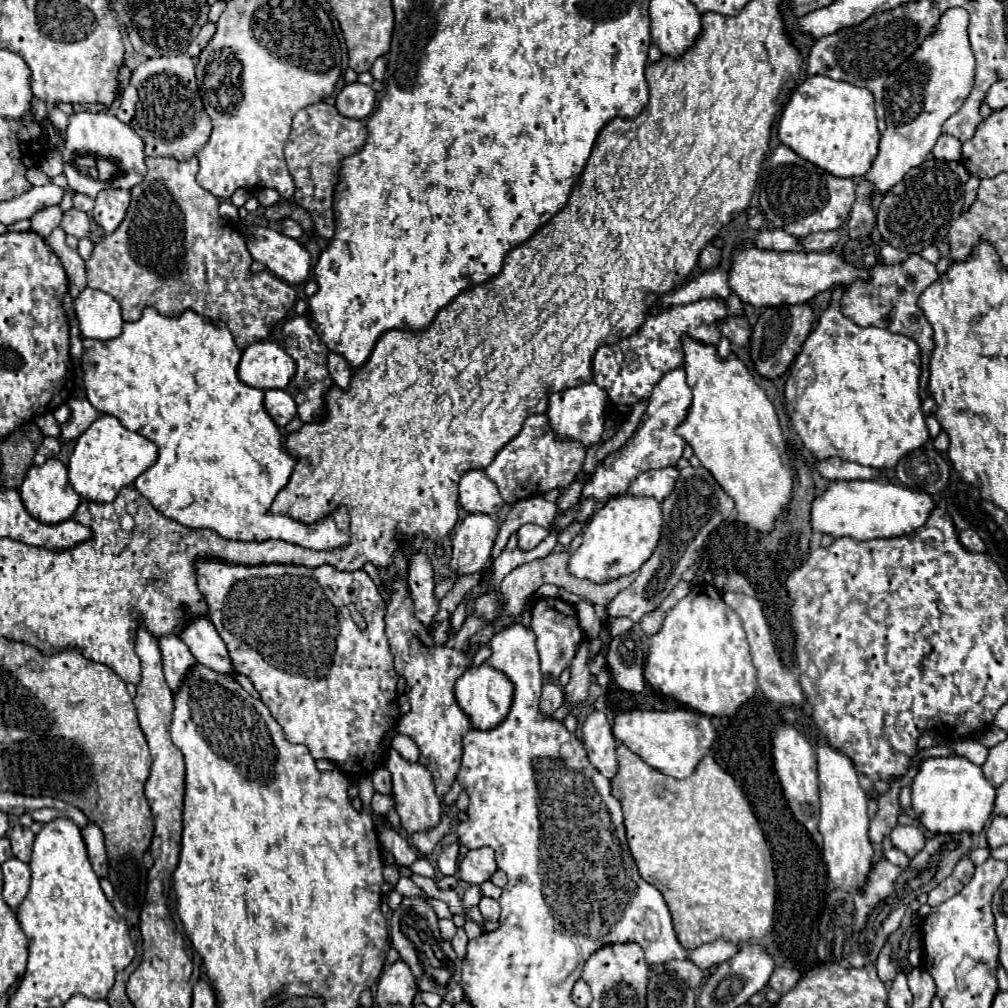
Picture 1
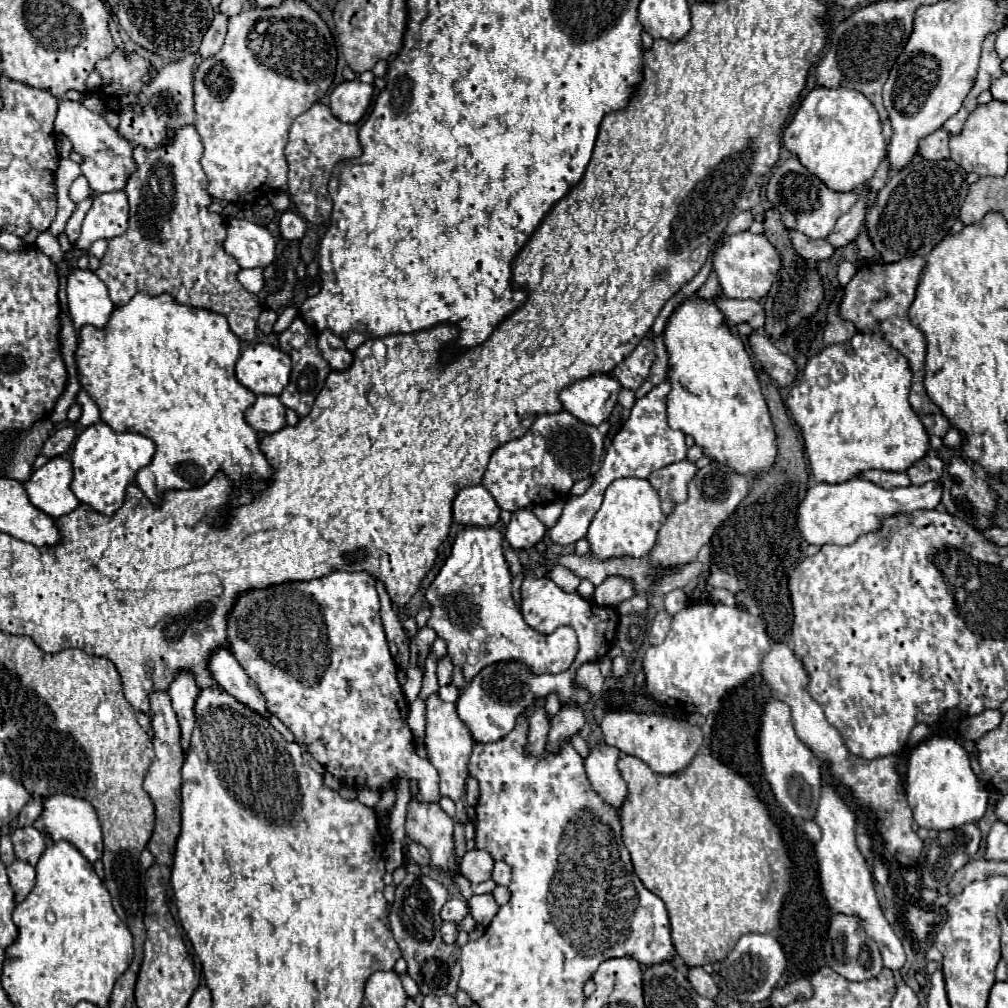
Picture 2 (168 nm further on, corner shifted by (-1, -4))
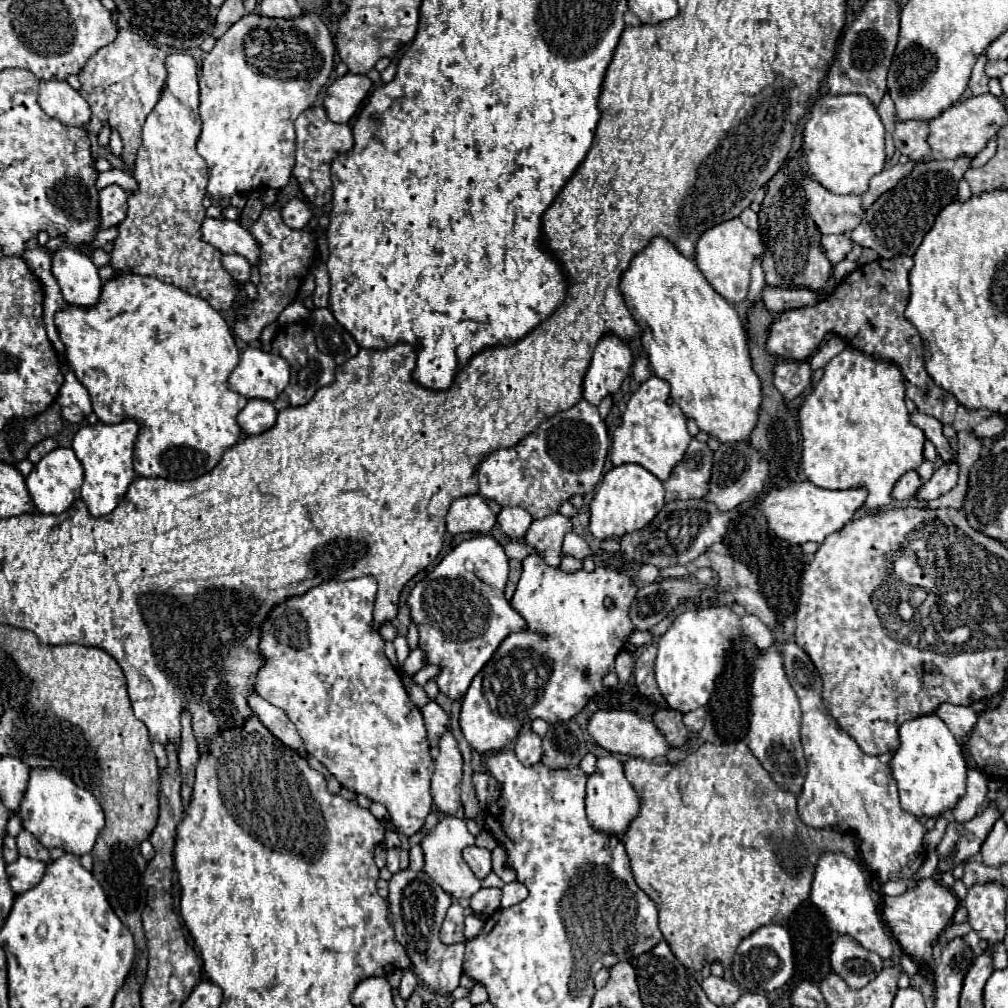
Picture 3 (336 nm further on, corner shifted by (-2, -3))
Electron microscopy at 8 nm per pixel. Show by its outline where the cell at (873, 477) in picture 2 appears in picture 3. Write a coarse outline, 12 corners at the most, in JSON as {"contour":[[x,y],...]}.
{"contour":[[907,471],[893,487],[895,499],[911,499],[919,489],[917,471]]}

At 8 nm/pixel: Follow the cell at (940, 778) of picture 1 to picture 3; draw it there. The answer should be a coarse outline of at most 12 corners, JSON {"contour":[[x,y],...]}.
{"contour":[[937,715],[903,723],[891,761],[901,807],[953,811],[967,761]]}

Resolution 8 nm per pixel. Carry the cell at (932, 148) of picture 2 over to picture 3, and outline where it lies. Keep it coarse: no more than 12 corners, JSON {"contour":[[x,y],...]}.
{"contour":[[897,123],[897,149],[913,161],[931,155],[929,123]]}

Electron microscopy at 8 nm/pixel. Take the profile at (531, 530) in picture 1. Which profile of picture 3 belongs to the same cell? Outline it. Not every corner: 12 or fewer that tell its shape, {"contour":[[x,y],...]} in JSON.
{"contour":[[503,507],[503,533],[521,541],[533,523],[523,507]]}

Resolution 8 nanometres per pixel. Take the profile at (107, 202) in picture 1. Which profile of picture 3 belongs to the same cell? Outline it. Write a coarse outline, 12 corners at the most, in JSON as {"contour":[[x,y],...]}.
{"contour":[[119,185],[99,191],[99,229],[127,217],[127,193]]}

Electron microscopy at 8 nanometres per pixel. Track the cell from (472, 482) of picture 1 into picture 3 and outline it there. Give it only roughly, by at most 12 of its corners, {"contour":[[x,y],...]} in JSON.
{"contour":[[479,493],[457,497],[447,531],[489,533],[497,515]]}

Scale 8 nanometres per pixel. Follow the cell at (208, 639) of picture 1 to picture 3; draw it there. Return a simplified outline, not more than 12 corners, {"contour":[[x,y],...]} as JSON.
{"contour":[[249,691],[247,703],[257,719],[287,747],[305,757],[295,725],[283,711]]}

